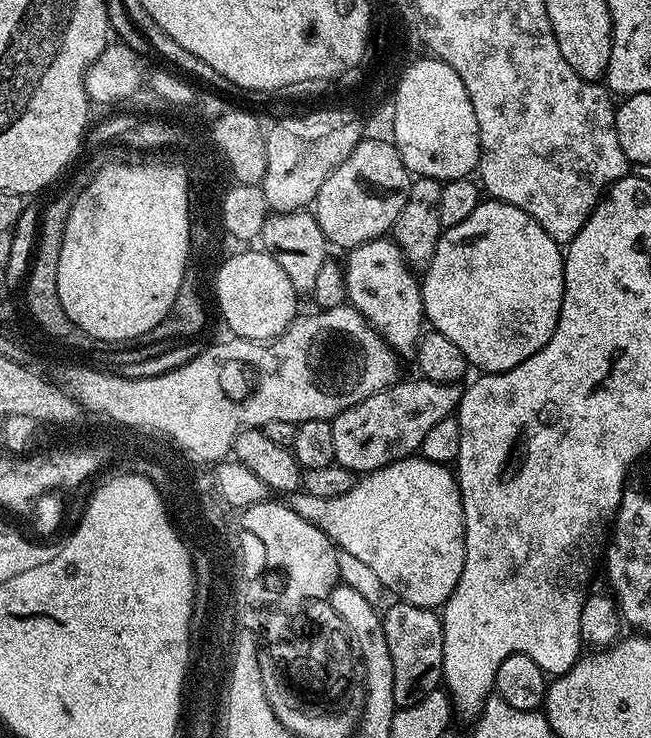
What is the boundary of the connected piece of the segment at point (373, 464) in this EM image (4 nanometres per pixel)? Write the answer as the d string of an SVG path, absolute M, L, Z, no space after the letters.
M423 378L401 379L386 390L342 410L332 419L336 463L354 474L367 474L396 460L404 460L419 449L426 430L434 422L453 415L459 409L460 384L439 384Z

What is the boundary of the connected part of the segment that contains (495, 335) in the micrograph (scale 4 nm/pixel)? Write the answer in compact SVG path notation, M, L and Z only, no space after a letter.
M484 198L470 218L441 231L434 258L423 269L420 293L427 323L446 334L473 369L484 374L505 372L542 350L554 334L564 297L564 252L530 214Z

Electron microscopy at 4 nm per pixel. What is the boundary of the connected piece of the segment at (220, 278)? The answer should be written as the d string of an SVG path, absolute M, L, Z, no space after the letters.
M263 250L236 252L221 262L220 269L216 272L216 300L220 303L220 312L224 315L229 330L232 331L229 333L242 340L271 342L283 334L298 315L296 309L298 293L294 290L294 286L290 286L290 278L286 278L282 266L274 262L270 253Z

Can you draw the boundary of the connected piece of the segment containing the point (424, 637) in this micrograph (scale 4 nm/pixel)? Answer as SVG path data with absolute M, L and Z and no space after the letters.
M397 600L392 604L382 616L383 632L386 646L390 646L390 663L394 666L394 702L397 709L402 709L422 702L426 694L441 687L444 625L443 619L433 609Z

